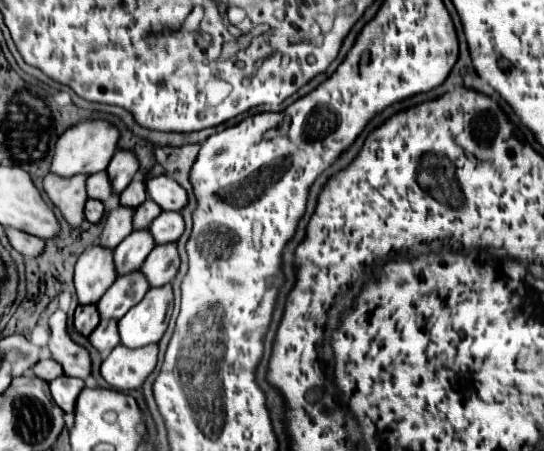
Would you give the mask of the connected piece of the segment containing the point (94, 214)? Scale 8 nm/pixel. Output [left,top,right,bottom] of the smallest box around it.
[84,199,104,223]

